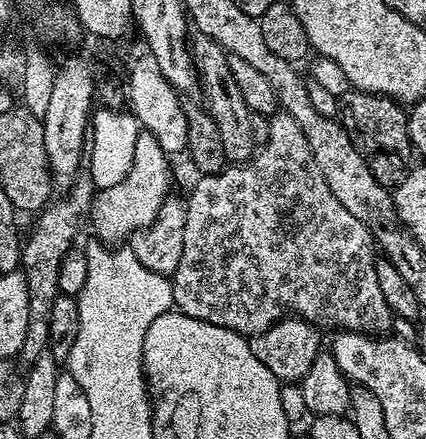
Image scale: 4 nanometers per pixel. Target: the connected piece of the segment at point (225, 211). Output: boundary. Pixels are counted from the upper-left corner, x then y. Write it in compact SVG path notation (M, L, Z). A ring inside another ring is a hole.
M277 112L267 119L268 139L264 147L257 149L247 162L229 164L216 174L205 174L197 177L192 191L186 197L184 215L184 239L182 240L182 260L178 260L178 268L170 276L172 283L172 300L175 309L186 316L194 316L198 320L206 320L210 324L218 324L222 328L231 328L234 332L245 336L260 334L270 329L281 318L292 315L303 318L305 321L315 324L317 327L336 326L340 330L356 330L359 334L371 334L384 336L394 323L392 309L386 304L382 296L382 288L378 288L378 272L376 271L377 247L366 224L362 220L350 216L342 204L338 204L338 196L330 192L330 184L322 176L314 156L310 152L310 144L306 144L306 136L302 136L302 128L298 128L298 120L294 116L283 112Z

